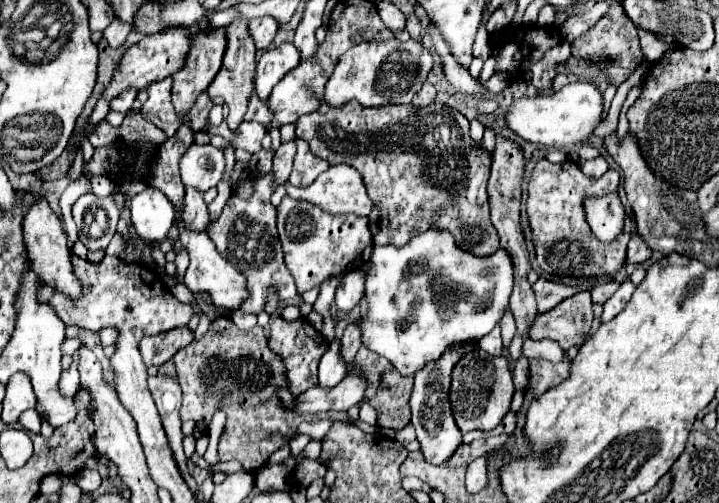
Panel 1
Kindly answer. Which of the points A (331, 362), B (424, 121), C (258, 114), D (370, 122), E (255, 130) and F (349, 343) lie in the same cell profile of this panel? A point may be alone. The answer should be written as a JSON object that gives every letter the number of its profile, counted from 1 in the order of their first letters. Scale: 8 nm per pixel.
{"A":1,"B":2,"C":3,"D":2,"E":4,"F":5}

